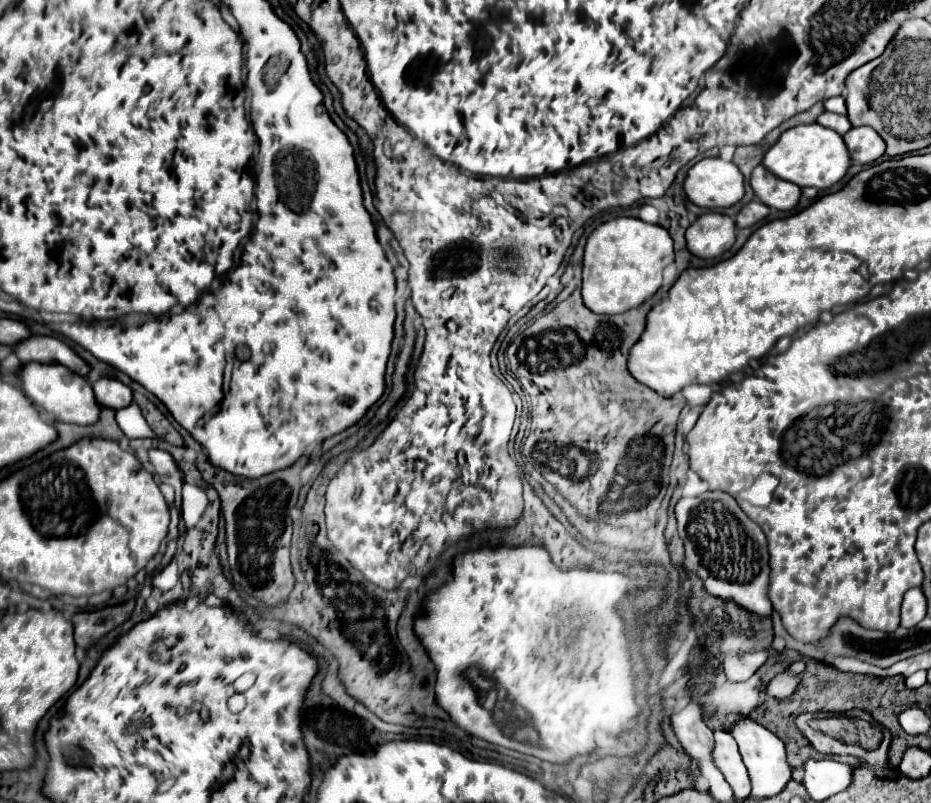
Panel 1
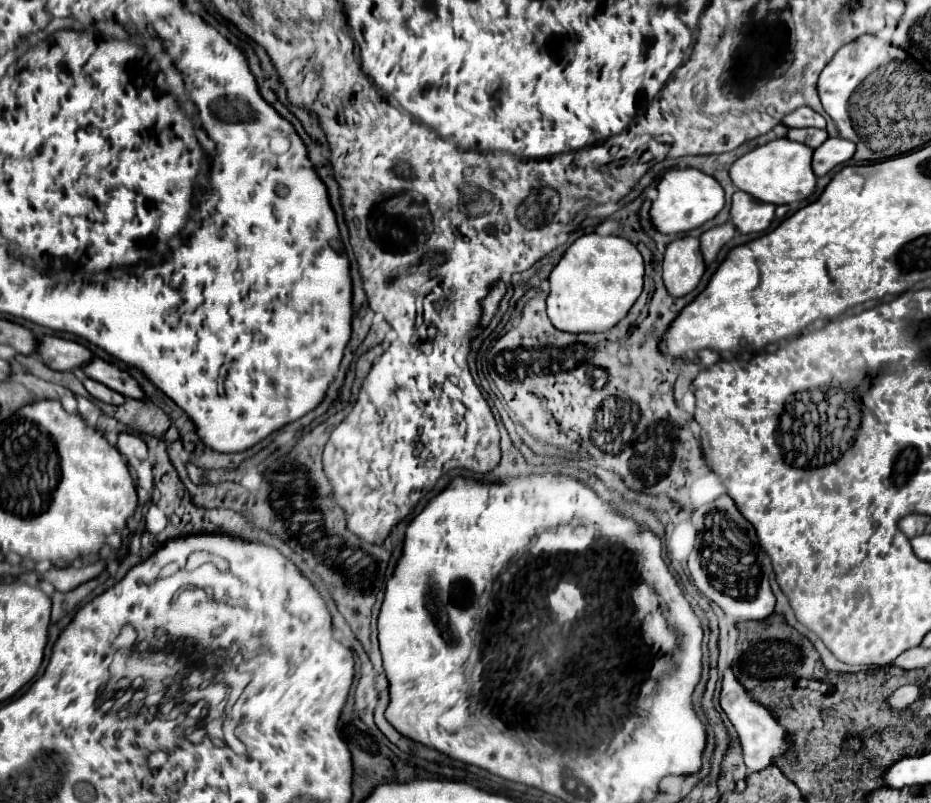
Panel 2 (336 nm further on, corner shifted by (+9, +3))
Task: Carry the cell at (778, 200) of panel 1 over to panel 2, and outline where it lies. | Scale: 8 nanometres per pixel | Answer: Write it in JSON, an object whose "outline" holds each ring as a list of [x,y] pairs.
{"outline":[[[736,191],[732,197],[732,209],[730,209],[730,221],[736,227],[738,233],[750,235],[750,233],[762,233],[770,227],[774,217],[774,205],[756,201],[748,197],[748,193]]]}

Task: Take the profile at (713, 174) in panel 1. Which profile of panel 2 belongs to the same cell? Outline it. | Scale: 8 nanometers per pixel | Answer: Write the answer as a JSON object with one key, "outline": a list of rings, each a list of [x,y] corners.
{"outline":[[[670,169],[658,183],[658,197],[650,207],[650,221],[654,229],[662,235],[680,235],[702,227],[706,221],[714,219],[724,207],[724,189],[720,183],[702,173],[700,169]]]}

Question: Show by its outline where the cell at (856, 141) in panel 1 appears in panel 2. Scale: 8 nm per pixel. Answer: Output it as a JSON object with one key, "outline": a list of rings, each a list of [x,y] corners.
{"outline":[[[830,137],[826,139],[816,151],[814,151],[814,159],[812,159],[812,169],[816,177],[826,175],[828,171],[832,171],[834,167],[846,163],[848,159],[852,159],[856,151],[856,145],[852,141],[840,139],[840,137]]]}

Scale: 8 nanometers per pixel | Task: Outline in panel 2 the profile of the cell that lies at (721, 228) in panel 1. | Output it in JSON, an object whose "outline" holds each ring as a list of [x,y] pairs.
{"outline":[[[686,235],[674,239],[664,253],[664,285],[672,297],[684,297],[692,293],[702,275],[704,275],[704,259],[700,253],[698,239]]]}

